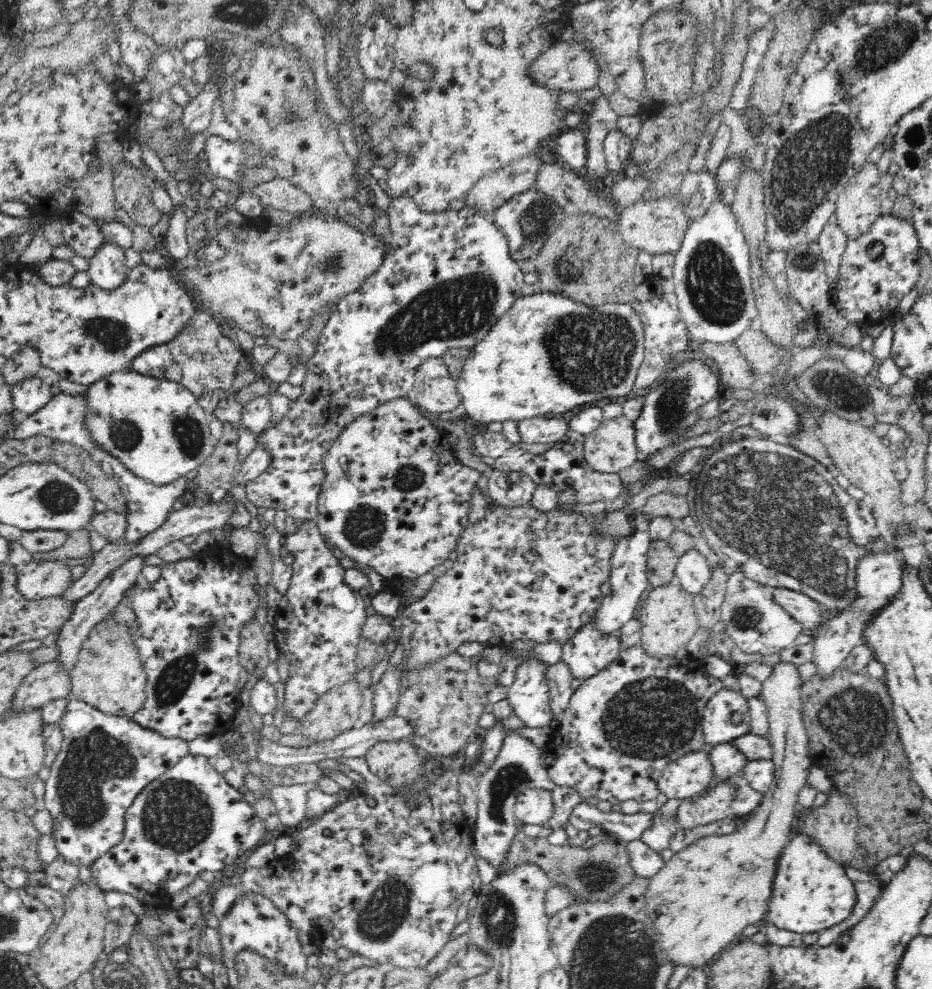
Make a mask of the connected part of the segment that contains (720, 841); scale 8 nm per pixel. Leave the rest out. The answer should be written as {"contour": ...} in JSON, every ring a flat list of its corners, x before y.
{"contour":[[784,662,778,664,776,668,773,668,772,675,763,681,762,686,762,697,764,702,767,704,767,713,768,713,768,730,769,736,768,739,771,742,772,747,772,760,775,764,775,781,772,782,772,786,770,786,770,790,763,794,762,800,760,800,760,804,758,804,756,811,750,815,750,819,745,822,742,828,736,829,734,832,730,832,730,834,718,834,718,835,710,835,704,836,700,838,700,840,694,840,692,844,688,844,682,848,682,850,678,850,678,852,674,852,673,856,664,862,664,866,654,874,649,879,649,885,647,886,646,893,646,906,647,906,647,915,650,916,650,920,654,922,654,926,656,926,656,930,658,930,658,940,660,940,660,944,662,944,662,950,664,950,664,956,668,960,672,960,675,962,676,966,688,966,692,968,706,968,712,961,716,959,716,957,725,949,728,949,728,946,742,934,742,930,746,928,746,926,750,926,750,924,756,924,756,922,760,922,762,918,764,918,764,914,766,914,766,910,768,910,768,898,770,898,770,892,772,892,772,882,774,882,774,876,776,876,776,864,778,864,778,860,780,860,780,854,782,854,782,850,784,850,784,846,788,844,788,840,793,837,794,828,795,828,795,810,798,804,798,796,799,792,802,790,806,783,806,779,809,775,809,770,811,767,811,758,808,754,808,735,806,735,806,729,804,729,804,721,802,721,802,699,800,696,800,686,804,682,800,681,798,667,791,664,784,664]]}

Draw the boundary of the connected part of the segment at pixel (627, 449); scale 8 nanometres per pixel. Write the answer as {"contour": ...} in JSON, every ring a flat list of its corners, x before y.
{"contour":[[623,414,605,419,584,437,583,453,592,470,618,473,640,459,634,423]]}

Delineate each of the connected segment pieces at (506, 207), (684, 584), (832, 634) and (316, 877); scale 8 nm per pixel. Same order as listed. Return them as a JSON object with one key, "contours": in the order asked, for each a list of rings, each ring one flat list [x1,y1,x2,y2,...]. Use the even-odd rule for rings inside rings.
{"contours":[[[535,189,524,194,518,194,514,198,506,201,502,206,499,206,490,219,493,223,507,236,510,249,510,256,518,262,533,258,539,252,541,246,544,246,546,238,554,232,555,228,560,226,560,223,568,214,562,208,550,199,546,194,536,191]],[[696,549,686,552,675,569,675,579,682,591,697,600,709,584,712,574,711,564]],[[892,550,885,554,885,552,878,552,878,554,868,554,868,558,862,558,858,562,858,568,856,568,856,582,858,582,858,600,854,604,849,606,849,609,842,611,832,619,820,625,813,634,813,652,812,652,812,664,817,669,816,675,820,677,830,677,844,666,844,662,847,660,850,651,858,645,863,644,862,630,864,626,868,624,868,620,880,610,884,605,888,605,889,601,893,598,894,594,897,594,901,590,900,582,900,569,903,568,905,562,903,553,900,550]],[[365,757,358,758,334,758,332,761,327,761,328,765,339,766,340,764,348,766,348,768,358,774,362,775,364,782,367,786,365,795,358,796,352,800,348,799,342,804,337,804,336,808,331,812,323,812,318,820,311,823,311,825,305,825,298,831,292,834,295,838,296,844,294,844,294,850,284,859,275,858,273,861,269,861,266,867,262,868,249,868,242,876,241,883,235,887,232,885,220,885,216,887,216,890,212,892,211,904,214,914,220,919,228,909,232,907,232,904,236,902,236,898,244,892,259,892,266,898,269,898,280,912,286,915,286,918,290,921,290,924,296,928,299,932,304,932,310,935,315,941,317,948,326,951,335,951,335,949,344,946,352,955,359,954,370,960,376,961,378,966,389,969,393,967,404,968,424,968,428,965,433,958,435,958,443,949,445,944,451,940,452,931,464,920,469,919,468,914,468,902,472,900,472,896,476,896,481,889,482,882,478,875,478,867,476,864,476,858,470,851,470,840,472,840,472,829,466,821,466,817,461,810,461,805,458,803,458,774,462,769,446,768,443,771,438,772,434,776,434,784,430,784,428,788,428,799,422,804,417,804,417,800,404,800,397,792,394,792,393,787,383,780,380,780,374,773,372,773,366,766,367,760],[414,932,422,932,424,934,424,950,422,946,416,946,420,942,414,942]]]}

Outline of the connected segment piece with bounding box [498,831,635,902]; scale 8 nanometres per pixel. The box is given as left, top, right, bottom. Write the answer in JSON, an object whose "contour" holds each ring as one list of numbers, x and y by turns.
{"contour":[[522,831,515,834,515,838,509,848,507,859,498,868,500,873,522,864,522,862,533,862,542,867,542,870,556,884,562,885,568,890,576,890,578,893,577,901,586,900,608,900,616,892,622,890,624,884,629,884,634,878,634,869,630,865,630,857,626,851,625,844,612,841,601,841,592,848,581,848,578,845,554,846,539,836,529,837]]}

